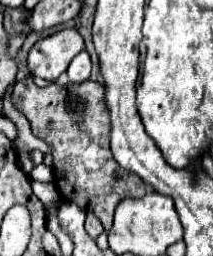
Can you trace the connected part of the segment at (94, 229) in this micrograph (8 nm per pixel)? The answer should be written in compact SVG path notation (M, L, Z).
M86 216L86 232L88 232L88 236L90 236L92 240L96 240L96 238L102 234L102 224L100 224L100 220L94 218L94 216Z

